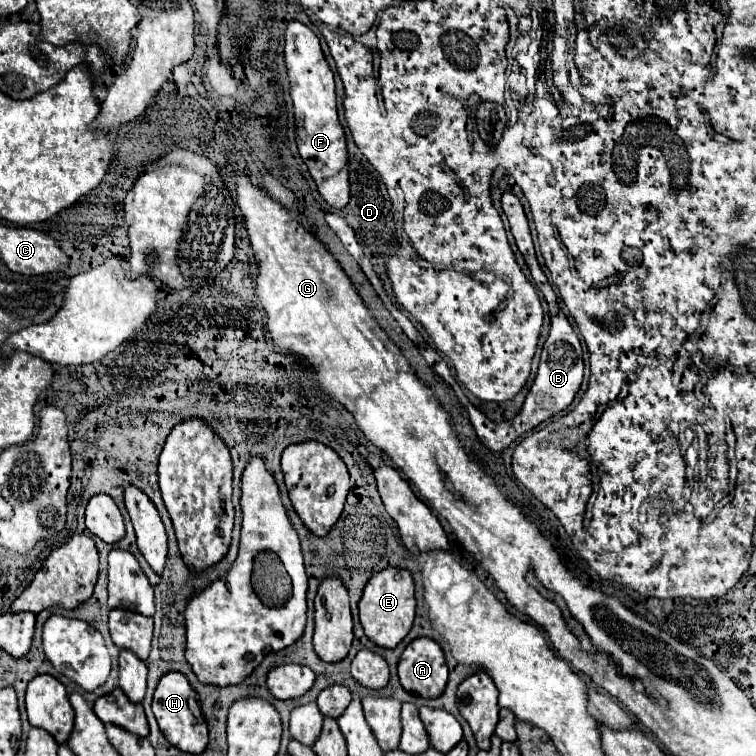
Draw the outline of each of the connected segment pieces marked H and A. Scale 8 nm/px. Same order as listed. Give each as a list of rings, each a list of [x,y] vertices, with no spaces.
[[[168,673],[160,679],[156,691],[154,691],[154,701],[152,701],[152,711],[156,715],[156,721],[160,725],[162,735],[166,741],[192,755],[200,755],[208,747],[208,727],[204,723],[204,715],[200,711],[200,703],[196,699],[196,691],[192,691],[190,683],[186,683],[186,677],[182,673]]]
[[[428,637],[414,639],[400,657],[398,677],[408,693],[422,699],[440,697],[448,679],[448,667],[440,645]]]

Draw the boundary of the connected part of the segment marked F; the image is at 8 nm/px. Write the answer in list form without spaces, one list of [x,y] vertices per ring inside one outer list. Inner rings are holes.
[[[288,21],[284,33],[284,61],[290,77],[290,97],[296,119],[296,145],[302,161],[308,167],[322,199],[336,209],[342,209],[350,199],[348,155],[342,125],[338,121],[334,75],[324,59],[318,37],[300,21]]]

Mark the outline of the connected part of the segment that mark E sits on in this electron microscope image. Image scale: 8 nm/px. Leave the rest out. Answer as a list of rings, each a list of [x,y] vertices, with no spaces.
[[[388,567],[380,571],[380,575],[374,575],[368,581],[368,587],[364,587],[362,599],[358,603],[358,617],[364,627],[364,635],[376,643],[378,647],[394,649],[410,631],[412,621],[414,621],[414,609],[416,609],[416,599],[414,599],[414,581],[412,575],[406,569],[394,569]]]

